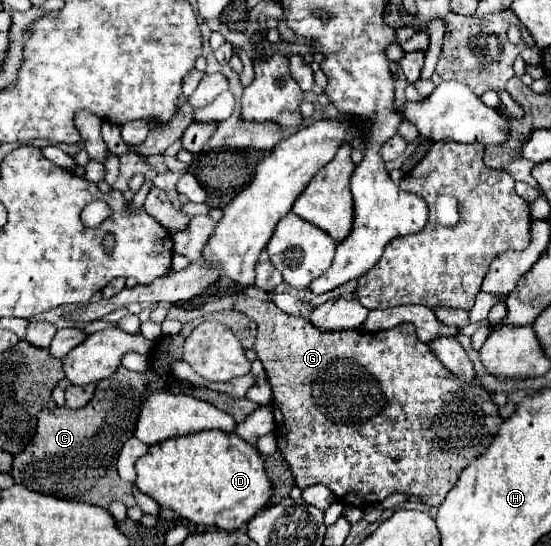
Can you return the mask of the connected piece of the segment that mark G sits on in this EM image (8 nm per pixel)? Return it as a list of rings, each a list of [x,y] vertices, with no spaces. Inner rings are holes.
[[[239,296],[239,300],[235,302],[235,310],[241,310],[243,314],[247,314],[257,324],[255,352],[257,352],[259,360],[263,362],[265,372],[267,372],[269,382],[271,382],[271,388],[273,388],[273,412],[275,412],[275,426],[277,426],[277,430],[275,430],[277,446],[279,446],[283,458],[287,460],[299,490],[305,490],[307,486],[313,486],[313,484],[325,484],[337,496],[339,502],[343,502],[345,506],[355,506],[355,508],[367,508],[375,502],[385,500],[389,494],[395,494],[395,492],[415,494],[425,504],[439,506],[445,500],[447,492],[457,482],[461,470],[487,450],[487,446],[491,444],[491,440],[497,434],[497,428],[503,422],[499,418],[497,406],[491,400],[491,394],[481,386],[473,386],[469,390],[463,384],[463,380],[453,378],[451,372],[431,352],[431,348],[427,344],[419,342],[419,338],[415,336],[413,324],[399,324],[391,330],[379,330],[379,332],[365,332],[365,330],[323,332],[323,330],[313,328],[309,324],[309,320],[305,320],[305,318],[295,318],[295,316],[283,314],[273,302],[265,302],[265,300],[249,298],[249,296],[247,298]],[[445,416],[451,416],[451,424],[441,424],[441,420]]]

